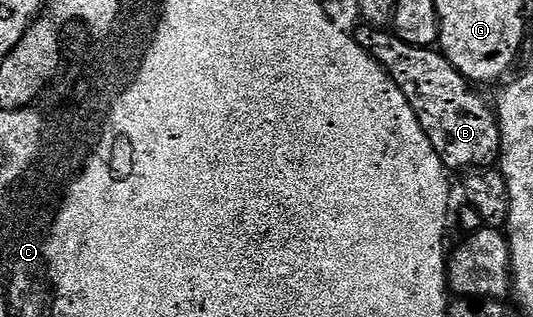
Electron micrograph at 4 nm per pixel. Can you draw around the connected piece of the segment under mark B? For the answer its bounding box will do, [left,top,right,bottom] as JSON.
[355,23,501,171]

